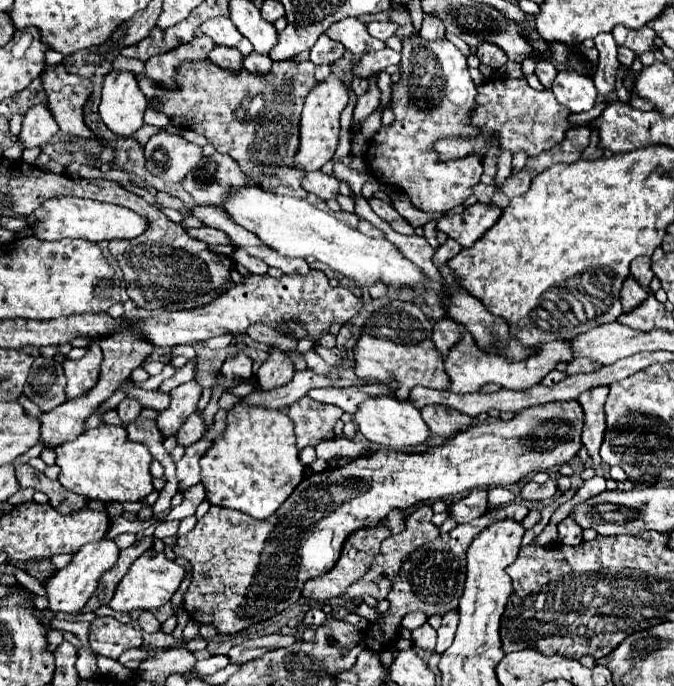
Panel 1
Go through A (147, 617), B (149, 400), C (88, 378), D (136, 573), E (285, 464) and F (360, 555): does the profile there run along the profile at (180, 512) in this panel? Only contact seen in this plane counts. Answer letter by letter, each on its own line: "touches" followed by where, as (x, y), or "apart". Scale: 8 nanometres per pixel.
A: apart
B: apart
C: apart
D: apart
E: touches (204, 488)
F: apart

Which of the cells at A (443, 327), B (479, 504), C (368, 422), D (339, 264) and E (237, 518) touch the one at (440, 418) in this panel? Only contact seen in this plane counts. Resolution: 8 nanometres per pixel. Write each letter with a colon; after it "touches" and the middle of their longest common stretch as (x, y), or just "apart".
A: apart
B: apart
C: touches (425, 423)
D: apart
E: touches (465, 428)

